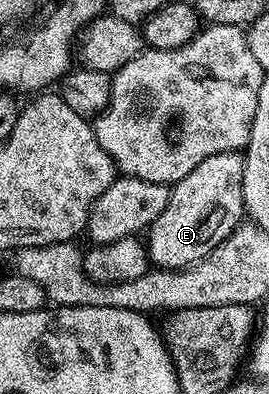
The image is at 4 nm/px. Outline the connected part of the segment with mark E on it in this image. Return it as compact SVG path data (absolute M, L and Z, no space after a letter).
M240 152L213 155L170 188L167 207L163 207L147 230L147 252L156 268L185 269L202 261L223 239L233 236L246 216L244 166L245 158Z

